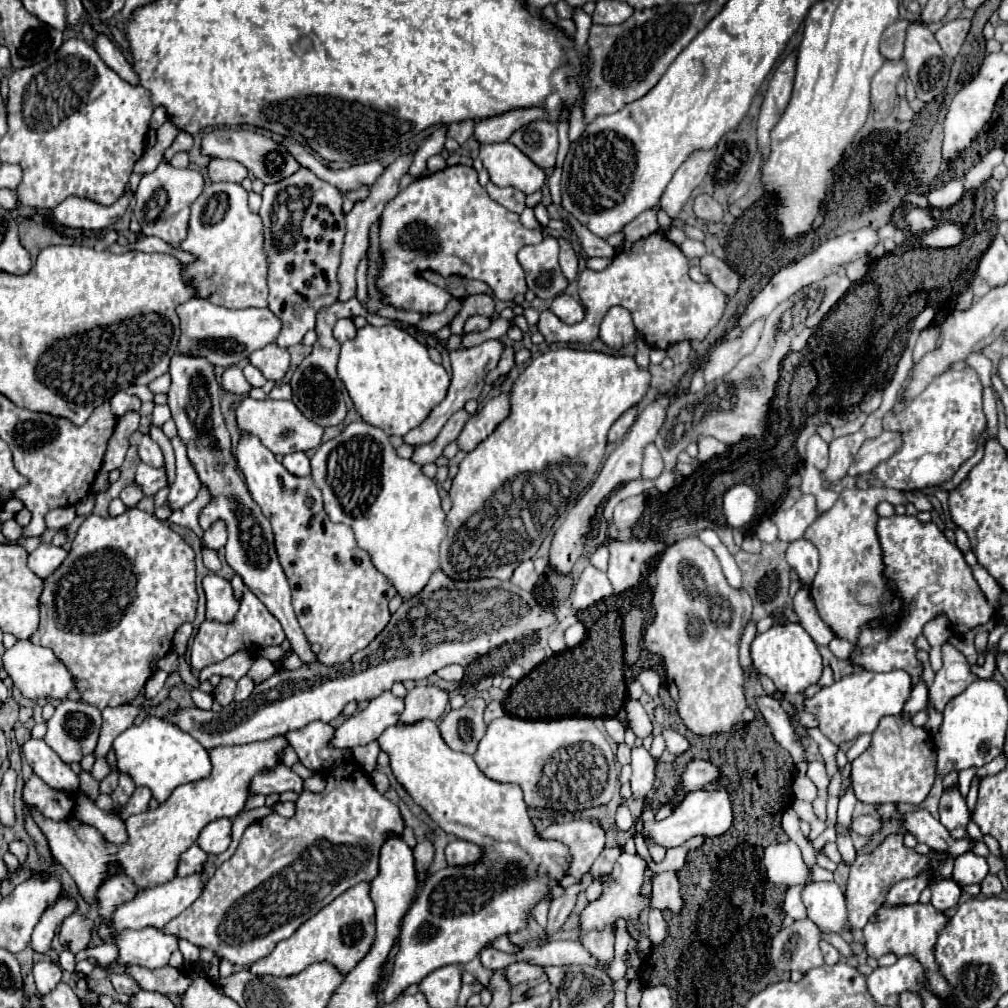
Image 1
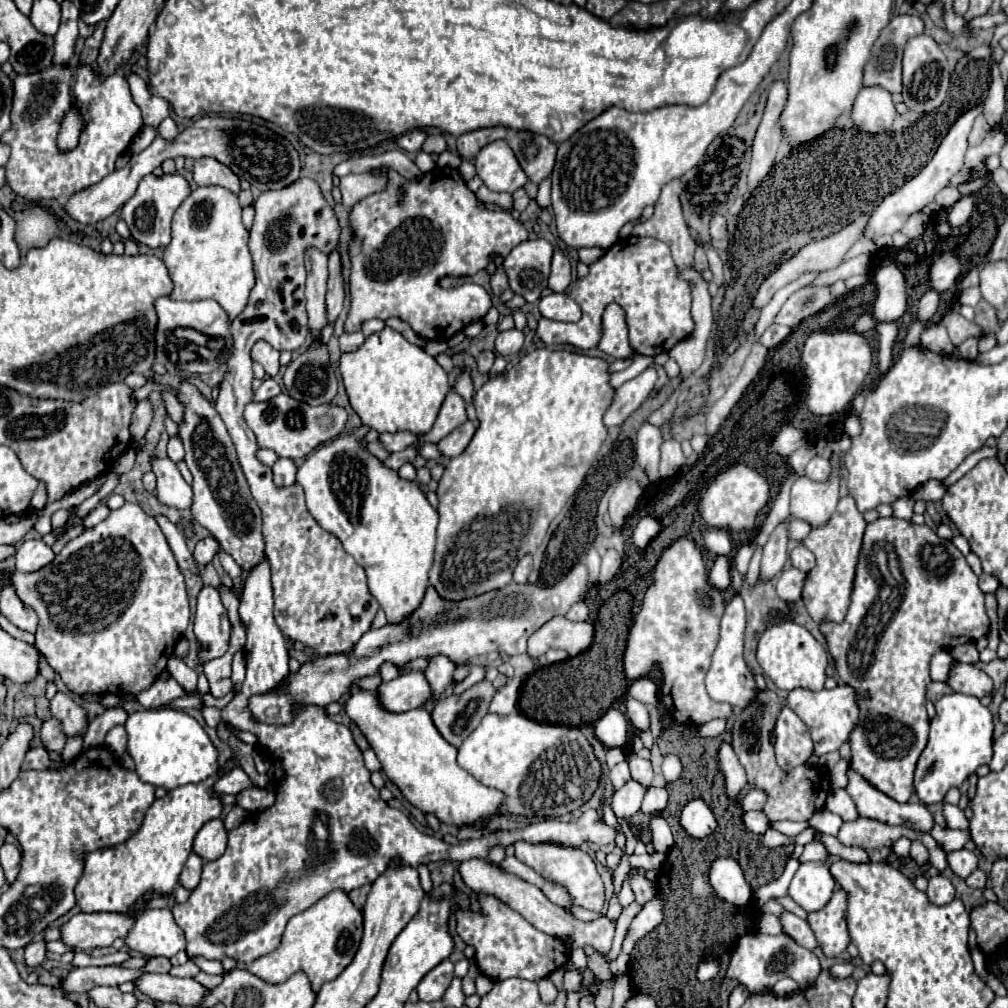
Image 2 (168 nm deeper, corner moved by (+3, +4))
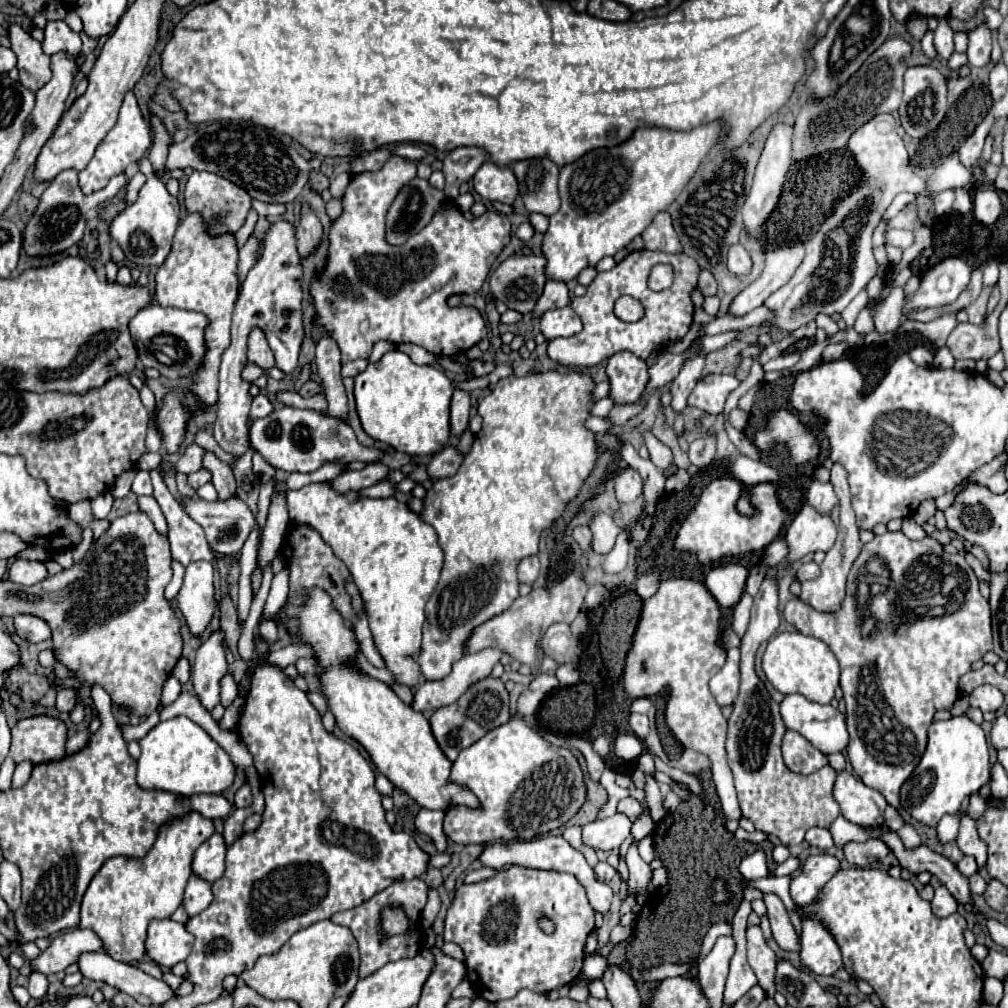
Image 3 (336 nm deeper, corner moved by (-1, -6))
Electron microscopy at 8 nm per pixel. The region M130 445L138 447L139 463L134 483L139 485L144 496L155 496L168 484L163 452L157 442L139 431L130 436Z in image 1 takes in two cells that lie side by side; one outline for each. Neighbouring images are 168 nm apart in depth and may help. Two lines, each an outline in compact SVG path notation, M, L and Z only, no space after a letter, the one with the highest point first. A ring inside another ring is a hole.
M136 431L130 436L130 445L138 447L139 461L143 461L144 464L148 464L152 468L164 467L163 452L161 452L157 442L154 442L150 436Z
M139 461L136 467L136 478L134 483L139 485L144 496L155 496L159 490L168 484L165 467L152 468L143 461Z

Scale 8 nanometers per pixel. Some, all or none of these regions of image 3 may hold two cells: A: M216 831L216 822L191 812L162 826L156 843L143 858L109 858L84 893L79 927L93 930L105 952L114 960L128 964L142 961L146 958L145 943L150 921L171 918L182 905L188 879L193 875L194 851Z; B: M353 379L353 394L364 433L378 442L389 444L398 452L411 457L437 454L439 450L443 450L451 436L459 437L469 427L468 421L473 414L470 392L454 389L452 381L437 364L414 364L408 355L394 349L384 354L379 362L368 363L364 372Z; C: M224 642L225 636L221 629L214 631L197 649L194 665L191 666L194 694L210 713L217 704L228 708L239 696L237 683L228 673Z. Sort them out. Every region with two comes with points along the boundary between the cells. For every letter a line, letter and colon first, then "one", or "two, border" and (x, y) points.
A: one
B: two, border (455, 389), (452, 392), (449, 407), (451, 435)
C: two, border (227, 673), (219, 682), (220, 703)

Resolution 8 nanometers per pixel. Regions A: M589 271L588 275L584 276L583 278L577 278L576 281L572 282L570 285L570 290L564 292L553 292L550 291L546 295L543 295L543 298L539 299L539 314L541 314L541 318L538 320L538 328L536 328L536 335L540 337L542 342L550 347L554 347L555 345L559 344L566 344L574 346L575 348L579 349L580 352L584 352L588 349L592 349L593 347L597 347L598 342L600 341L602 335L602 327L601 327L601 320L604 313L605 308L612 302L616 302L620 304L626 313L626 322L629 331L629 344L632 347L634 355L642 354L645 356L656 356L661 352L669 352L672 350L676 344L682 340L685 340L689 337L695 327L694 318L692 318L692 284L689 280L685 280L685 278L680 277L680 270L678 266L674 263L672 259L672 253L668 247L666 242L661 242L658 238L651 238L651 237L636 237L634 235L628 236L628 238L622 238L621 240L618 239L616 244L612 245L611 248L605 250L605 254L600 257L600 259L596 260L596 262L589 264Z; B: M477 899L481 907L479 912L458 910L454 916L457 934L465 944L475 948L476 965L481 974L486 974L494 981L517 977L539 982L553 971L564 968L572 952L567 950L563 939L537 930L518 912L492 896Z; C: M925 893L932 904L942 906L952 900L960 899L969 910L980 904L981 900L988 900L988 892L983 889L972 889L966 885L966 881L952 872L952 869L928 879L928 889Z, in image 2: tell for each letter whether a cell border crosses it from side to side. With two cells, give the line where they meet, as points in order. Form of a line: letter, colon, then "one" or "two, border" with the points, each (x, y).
A: two, border (568, 291), (581, 311), (577, 321), (568, 322), (541, 317)
B: one
C: two, border (941, 874), (953, 886), (955, 898)

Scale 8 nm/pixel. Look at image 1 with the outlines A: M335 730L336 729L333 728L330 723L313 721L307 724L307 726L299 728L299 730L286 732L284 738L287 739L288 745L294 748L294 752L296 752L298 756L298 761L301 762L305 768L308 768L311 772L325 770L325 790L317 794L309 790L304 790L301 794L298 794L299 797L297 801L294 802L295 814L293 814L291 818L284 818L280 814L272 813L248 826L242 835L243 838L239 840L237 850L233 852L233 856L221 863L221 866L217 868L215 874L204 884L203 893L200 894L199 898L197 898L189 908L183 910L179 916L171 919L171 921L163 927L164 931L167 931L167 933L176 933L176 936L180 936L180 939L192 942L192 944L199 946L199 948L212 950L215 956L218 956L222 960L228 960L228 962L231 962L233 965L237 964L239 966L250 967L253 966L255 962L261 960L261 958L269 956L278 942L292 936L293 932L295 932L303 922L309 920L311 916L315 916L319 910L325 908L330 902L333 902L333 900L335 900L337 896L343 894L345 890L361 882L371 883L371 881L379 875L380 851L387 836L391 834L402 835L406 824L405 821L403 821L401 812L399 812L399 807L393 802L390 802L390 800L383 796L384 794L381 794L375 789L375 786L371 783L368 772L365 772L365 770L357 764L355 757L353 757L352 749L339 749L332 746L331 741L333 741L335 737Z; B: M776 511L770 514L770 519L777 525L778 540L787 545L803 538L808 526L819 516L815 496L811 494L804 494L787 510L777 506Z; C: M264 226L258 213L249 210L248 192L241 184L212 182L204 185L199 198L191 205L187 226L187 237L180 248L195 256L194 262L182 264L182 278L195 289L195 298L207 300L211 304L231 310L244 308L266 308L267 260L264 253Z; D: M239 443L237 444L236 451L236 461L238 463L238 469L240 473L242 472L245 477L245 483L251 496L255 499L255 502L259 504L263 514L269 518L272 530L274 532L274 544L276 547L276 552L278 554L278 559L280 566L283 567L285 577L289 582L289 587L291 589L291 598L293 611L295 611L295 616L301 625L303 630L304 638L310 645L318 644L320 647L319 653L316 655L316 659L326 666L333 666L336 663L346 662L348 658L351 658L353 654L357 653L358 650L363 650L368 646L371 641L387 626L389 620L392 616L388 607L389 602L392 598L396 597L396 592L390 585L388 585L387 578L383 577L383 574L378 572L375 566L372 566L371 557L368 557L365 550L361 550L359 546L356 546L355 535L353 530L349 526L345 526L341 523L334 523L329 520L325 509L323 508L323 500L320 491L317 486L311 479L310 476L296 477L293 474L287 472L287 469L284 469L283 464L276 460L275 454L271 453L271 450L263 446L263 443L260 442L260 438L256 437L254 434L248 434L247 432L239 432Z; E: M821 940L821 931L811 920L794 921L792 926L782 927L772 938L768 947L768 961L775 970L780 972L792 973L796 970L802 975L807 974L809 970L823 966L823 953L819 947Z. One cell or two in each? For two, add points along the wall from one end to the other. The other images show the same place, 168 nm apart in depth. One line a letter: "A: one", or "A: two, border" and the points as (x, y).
A: one
B: one
C: one
D: one
E: one

